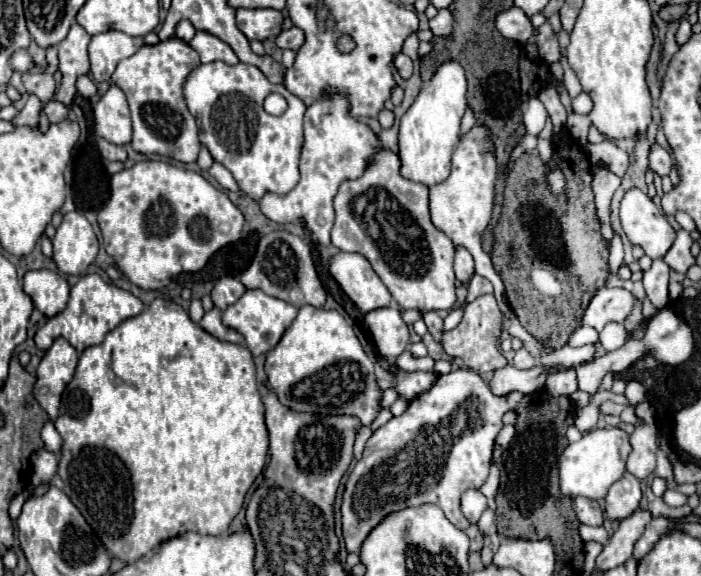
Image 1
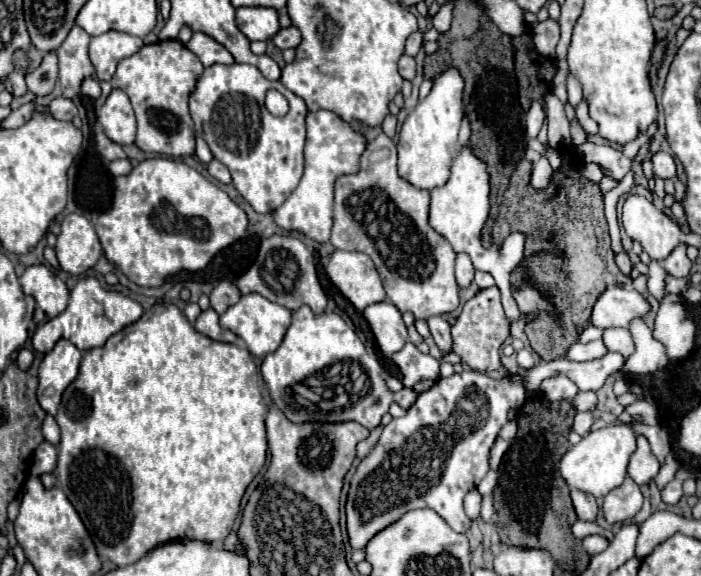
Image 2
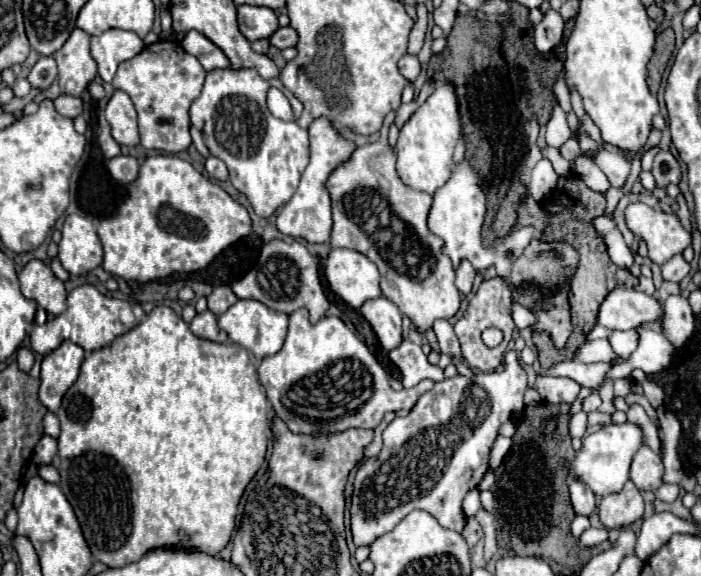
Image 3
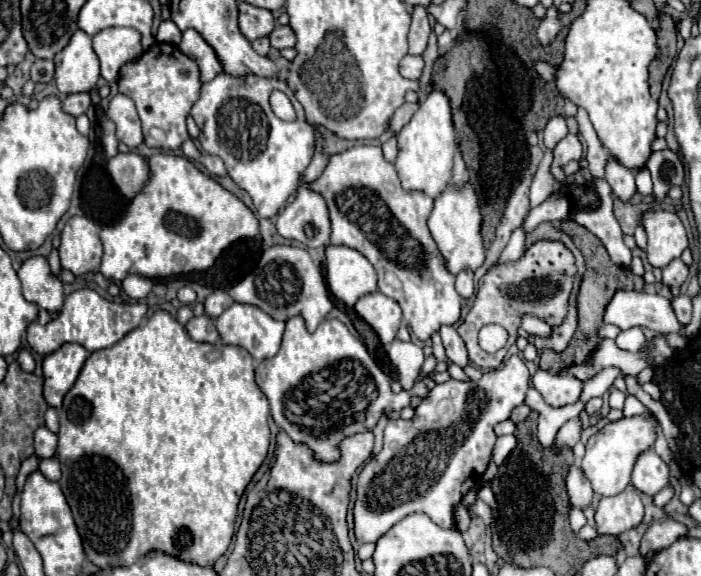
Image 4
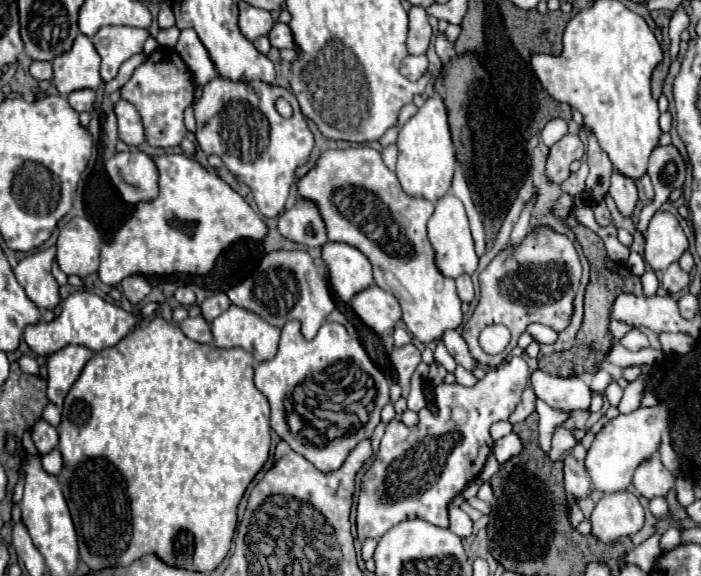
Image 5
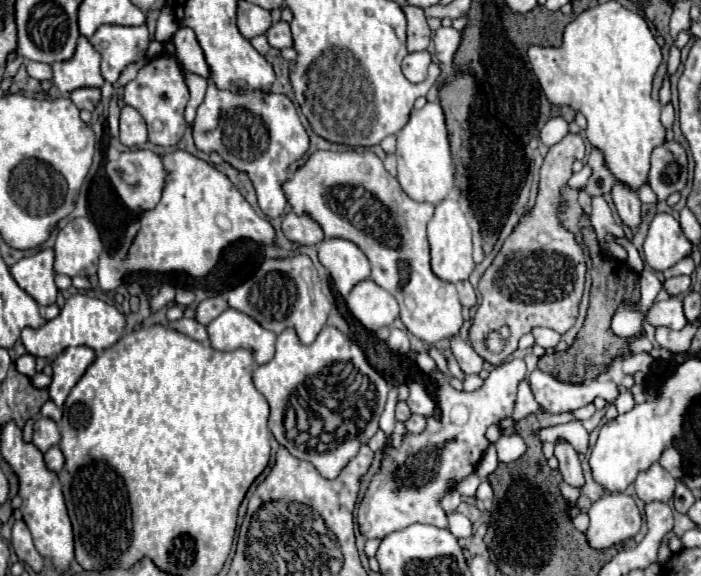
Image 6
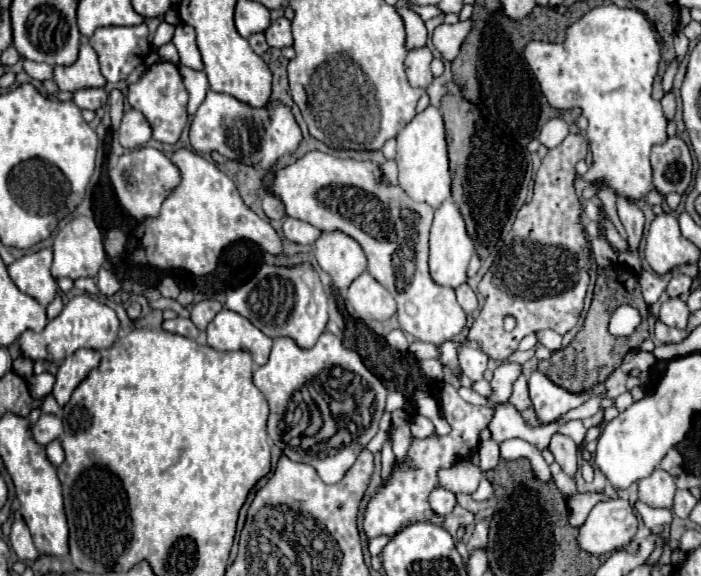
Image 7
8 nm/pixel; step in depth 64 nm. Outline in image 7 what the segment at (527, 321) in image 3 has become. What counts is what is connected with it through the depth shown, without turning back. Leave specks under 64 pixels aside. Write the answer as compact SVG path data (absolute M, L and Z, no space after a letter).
M540 330L540 332L536 332L536 338L538 338L538 342L542 344L542 346L546 346L548 350L558 350L560 348L560 344L562 344L562 336L560 334L556 334L554 330Z

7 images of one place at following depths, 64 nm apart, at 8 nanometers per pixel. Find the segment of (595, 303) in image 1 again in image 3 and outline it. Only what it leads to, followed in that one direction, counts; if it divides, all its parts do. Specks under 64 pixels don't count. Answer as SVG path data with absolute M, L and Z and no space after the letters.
M628 288L610 290L596 318L600 326L610 330L632 330L652 320L660 320L660 302L644 292Z

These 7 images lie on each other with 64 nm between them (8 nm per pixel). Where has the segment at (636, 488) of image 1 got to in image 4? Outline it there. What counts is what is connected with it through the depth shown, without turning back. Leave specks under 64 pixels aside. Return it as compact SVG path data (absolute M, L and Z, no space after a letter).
M628 484L618 496L602 498L596 510L596 528L600 534L620 534L636 528L644 518L644 506L638 490Z

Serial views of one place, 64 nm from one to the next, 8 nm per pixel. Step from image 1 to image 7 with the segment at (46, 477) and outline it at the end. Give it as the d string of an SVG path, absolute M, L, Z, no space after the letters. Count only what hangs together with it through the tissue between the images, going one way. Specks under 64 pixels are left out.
M42 414L40 420L32 428L32 436L38 444L48 446L50 442L54 442L62 436L62 420L54 414Z

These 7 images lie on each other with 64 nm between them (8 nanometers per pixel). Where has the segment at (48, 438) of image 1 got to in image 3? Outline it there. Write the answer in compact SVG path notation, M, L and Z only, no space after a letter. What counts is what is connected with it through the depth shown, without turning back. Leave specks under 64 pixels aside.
M48 412L48 414L44 416L44 432L46 432L48 436L52 436L52 438L58 438L58 434L60 434L58 418L56 418L52 412Z

